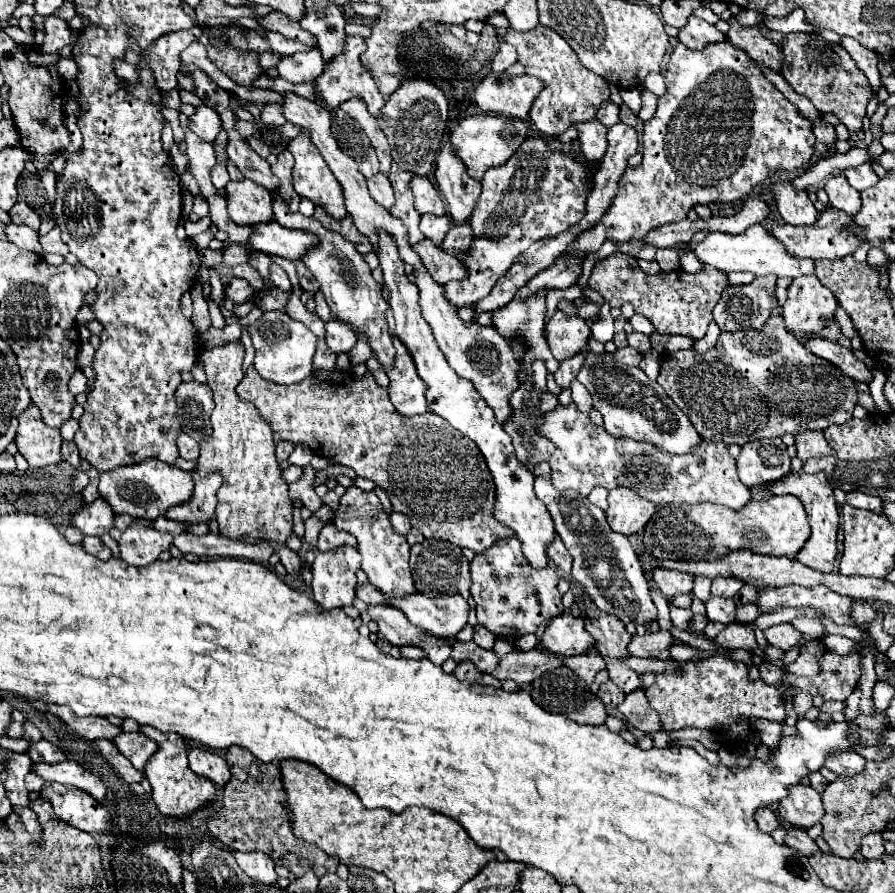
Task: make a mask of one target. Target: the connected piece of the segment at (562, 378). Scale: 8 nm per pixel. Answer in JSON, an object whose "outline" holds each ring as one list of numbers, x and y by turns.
{"outline":[[577,354,577,356,569,358,569,360,563,360,561,366,559,366,559,370,553,374,557,386,559,386,561,390,569,388,569,384,575,380,575,372,579,372,581,366,583,366,583,356,581,356,581,354]]}

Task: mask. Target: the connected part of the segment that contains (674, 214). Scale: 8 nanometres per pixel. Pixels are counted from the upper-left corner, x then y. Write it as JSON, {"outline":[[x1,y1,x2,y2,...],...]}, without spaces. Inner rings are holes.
{"outline":[[679,42,669,56,663,76,667,92,659,96,655,116,643,124,643,162,627,168,627,180,621,180,619,196,613,200,607,216,603,216,601,224,583,232,571,248,597,252,607,238,619,242,631,236,645,236,661,224,687,218,687,212,697,204,737,202,769,174,793,172,811,160,815,144,811,122,731,42,711,44,701,52,689,50]]}

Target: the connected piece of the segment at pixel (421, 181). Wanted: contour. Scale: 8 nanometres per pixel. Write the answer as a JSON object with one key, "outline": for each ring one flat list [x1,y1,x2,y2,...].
{"outline":[[415,176,409,186,411,186,411,192,413,192,415,210,419,214,427,214,427,212,435,214,435,216,443,216,445,214,443,198,441,198,439,190,433,186,433,182,429,178]]}

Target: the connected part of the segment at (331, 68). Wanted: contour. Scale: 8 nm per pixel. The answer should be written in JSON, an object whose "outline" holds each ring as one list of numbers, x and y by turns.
{"outline":[[347,36,347,38,345,38,343,52,341,52,339,56,331,58,331,60,327,62,323,74,315,80,315,94,317,94,321,100,325,100,327,110,335,110,339,104,347,102,349,98,361,98,361,100,365,100,367,110,369,110,373,116,377,116,377,114,381,112,385,100,383,100,383,96,381,96,381,92,379,92,375,80,373,80,373,74,371,74,371,72,363,66,363,62,361,62,361,54,363,54,365,48,367,48,367,44,365,44,363,36]]}

